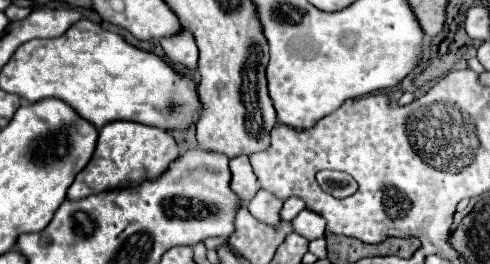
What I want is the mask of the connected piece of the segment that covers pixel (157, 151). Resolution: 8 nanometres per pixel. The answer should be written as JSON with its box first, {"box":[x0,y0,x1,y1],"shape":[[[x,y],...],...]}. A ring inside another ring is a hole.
{"box":[67,122,178,200],"shape":[[[109,122],[99,130],[99,140],[93,158],[77,174],[75,182],[67,192],[67,198],[71,200],[85,198],[97,192],[95,188],[99,188],[99,192],[101,190],[105,192],[105,190],[141,184],[143,180],[153,180],[159,174],[163,174],[163,170],[167,170],[169,164],[178,157],[177,143],[170,131],[155,126],[145,126],[139,122]]]}

